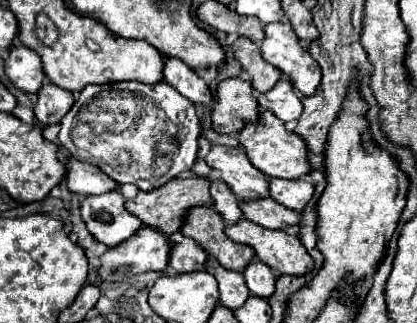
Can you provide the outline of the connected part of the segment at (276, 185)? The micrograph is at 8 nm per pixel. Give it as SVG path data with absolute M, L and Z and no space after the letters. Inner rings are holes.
M270 179L268 183L270 183L270 197L292 211L302 211L314 193L314 185L302 179L296 181Z

